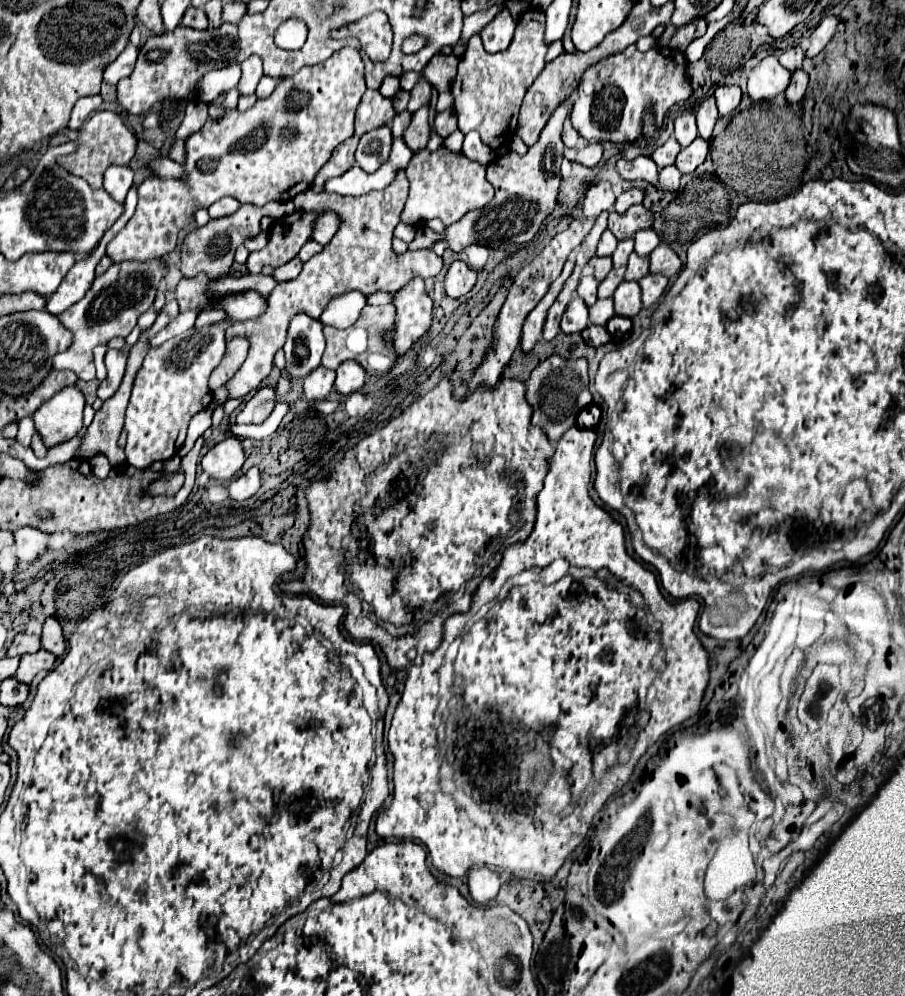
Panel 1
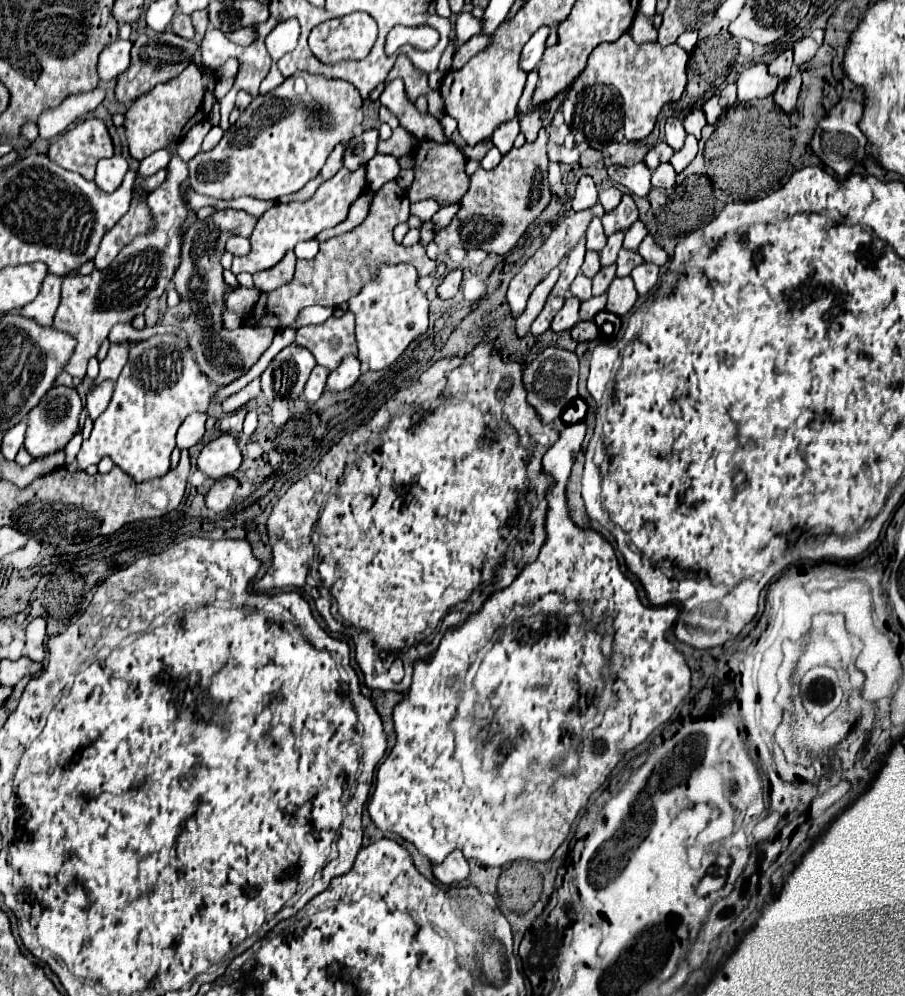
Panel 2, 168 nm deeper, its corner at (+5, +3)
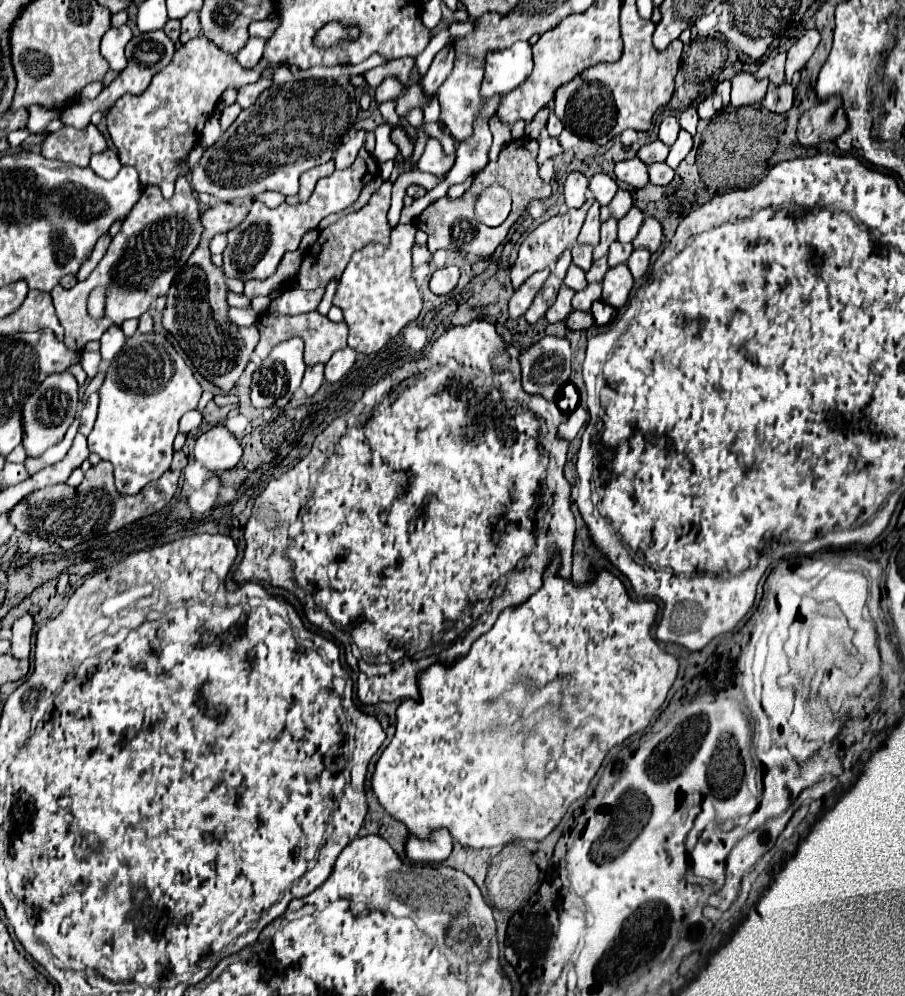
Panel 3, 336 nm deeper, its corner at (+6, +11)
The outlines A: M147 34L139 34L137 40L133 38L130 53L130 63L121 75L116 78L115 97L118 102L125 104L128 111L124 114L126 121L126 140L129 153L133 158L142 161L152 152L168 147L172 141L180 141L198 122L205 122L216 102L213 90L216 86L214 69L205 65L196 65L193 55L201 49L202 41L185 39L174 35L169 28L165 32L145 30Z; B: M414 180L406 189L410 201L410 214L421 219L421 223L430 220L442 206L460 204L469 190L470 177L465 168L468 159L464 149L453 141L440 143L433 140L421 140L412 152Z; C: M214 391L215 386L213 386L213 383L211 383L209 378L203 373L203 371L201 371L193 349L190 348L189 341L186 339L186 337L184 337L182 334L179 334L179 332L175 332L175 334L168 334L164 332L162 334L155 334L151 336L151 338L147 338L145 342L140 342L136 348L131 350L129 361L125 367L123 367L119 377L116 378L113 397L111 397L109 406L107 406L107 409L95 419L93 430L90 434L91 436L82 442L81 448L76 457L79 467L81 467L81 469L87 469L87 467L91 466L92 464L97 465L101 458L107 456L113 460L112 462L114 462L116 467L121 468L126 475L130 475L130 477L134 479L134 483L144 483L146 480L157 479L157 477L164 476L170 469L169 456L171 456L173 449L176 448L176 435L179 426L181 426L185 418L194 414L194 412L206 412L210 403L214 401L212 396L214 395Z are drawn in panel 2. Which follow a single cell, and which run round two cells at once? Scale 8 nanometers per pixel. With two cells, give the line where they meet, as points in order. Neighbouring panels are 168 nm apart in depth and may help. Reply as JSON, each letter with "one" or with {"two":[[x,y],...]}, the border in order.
{"A":{"two":[[193,61],[174,77],[157,83],[149,91],[137,97],[129,106]]},"B":{"two":[[410,203],[430,198],[440,206]]},"C":"one"}

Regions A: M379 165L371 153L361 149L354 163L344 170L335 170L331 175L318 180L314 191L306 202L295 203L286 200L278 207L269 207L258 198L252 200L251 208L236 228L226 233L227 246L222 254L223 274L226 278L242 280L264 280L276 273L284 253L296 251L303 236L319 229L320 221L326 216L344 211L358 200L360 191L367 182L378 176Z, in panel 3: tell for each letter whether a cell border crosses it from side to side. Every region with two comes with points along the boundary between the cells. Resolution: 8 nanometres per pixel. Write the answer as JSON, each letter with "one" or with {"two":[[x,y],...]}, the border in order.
{"A":"one"}

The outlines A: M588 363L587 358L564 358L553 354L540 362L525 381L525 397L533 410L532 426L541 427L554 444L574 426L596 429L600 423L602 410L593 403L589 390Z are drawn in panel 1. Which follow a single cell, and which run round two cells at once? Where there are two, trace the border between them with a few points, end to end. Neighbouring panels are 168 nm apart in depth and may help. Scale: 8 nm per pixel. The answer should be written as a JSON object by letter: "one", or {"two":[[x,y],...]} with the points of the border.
{"A":{"two":[[592,403],[588,403],[577,414],[575,417],[576,425]]}}

